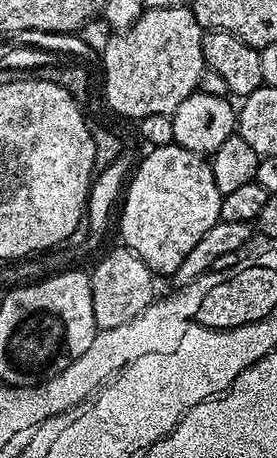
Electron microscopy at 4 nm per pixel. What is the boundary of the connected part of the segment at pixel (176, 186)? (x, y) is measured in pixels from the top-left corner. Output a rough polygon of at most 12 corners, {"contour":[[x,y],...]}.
{"contour":[[149,148],[122,197],[120,237],[171,275],[220,220],[211,164]]}

